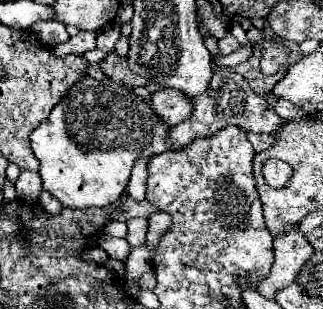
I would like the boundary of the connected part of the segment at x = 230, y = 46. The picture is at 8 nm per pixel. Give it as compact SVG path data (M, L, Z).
M222 38L222 40L218 40L218 48L220 48L218 56L228 56L238 50L238 40L236 38Z

